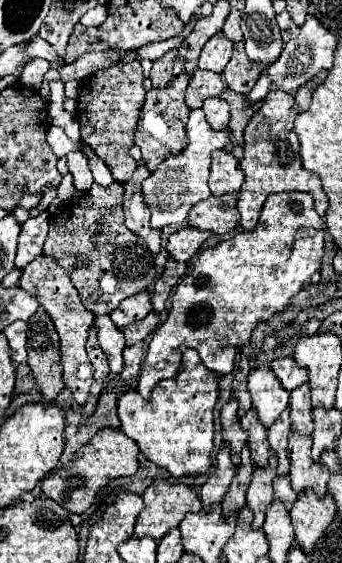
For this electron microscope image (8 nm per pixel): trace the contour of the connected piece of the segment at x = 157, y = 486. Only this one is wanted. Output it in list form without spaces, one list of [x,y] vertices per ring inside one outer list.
[[[155,480],[145,492],[145,510],[135,524],[135,536],[151,536],[161,540],[171,528],[177,528],[187,512],[199,512],[201,500],[195,490],[183,482],[171,484],[167,480]]]

